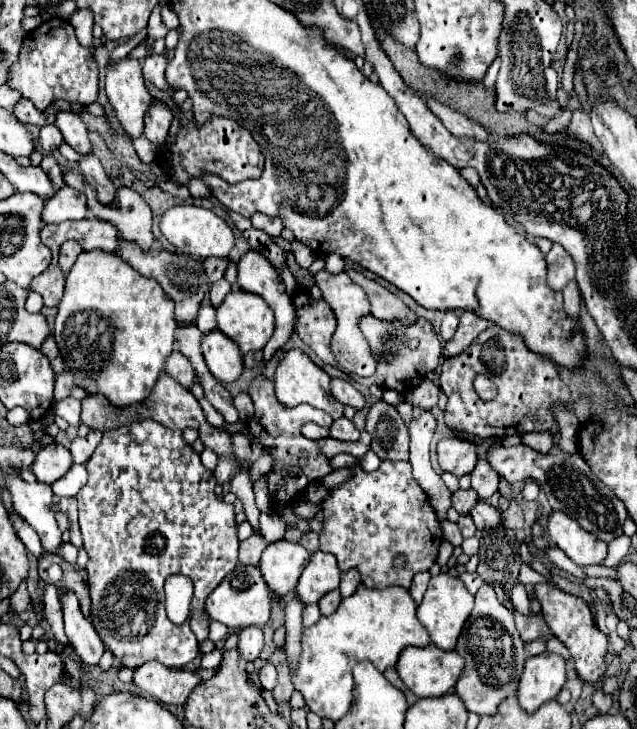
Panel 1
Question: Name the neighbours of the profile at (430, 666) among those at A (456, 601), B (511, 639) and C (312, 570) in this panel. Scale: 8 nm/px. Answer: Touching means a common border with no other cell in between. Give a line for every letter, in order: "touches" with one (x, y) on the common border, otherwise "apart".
A: touches (441, 647)
B: touches (463, 667)
C: apart

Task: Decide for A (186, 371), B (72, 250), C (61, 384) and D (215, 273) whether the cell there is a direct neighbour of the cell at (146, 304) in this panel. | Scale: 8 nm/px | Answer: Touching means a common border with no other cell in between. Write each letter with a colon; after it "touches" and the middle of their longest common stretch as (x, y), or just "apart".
A: touches (168, 356)
B: touches (73, 263)
C: touches (72, 375)
D: apart

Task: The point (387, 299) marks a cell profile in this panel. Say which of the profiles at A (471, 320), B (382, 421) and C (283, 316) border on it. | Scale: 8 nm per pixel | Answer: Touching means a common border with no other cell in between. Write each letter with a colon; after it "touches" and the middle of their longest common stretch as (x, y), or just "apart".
A: apart
B: apart
C: apart

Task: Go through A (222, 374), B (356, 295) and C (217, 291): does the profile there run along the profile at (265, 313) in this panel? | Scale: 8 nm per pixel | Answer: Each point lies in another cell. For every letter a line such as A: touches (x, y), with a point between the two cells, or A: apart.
A: touches (232, 341)
B: apart
C: touches (224, 298)

